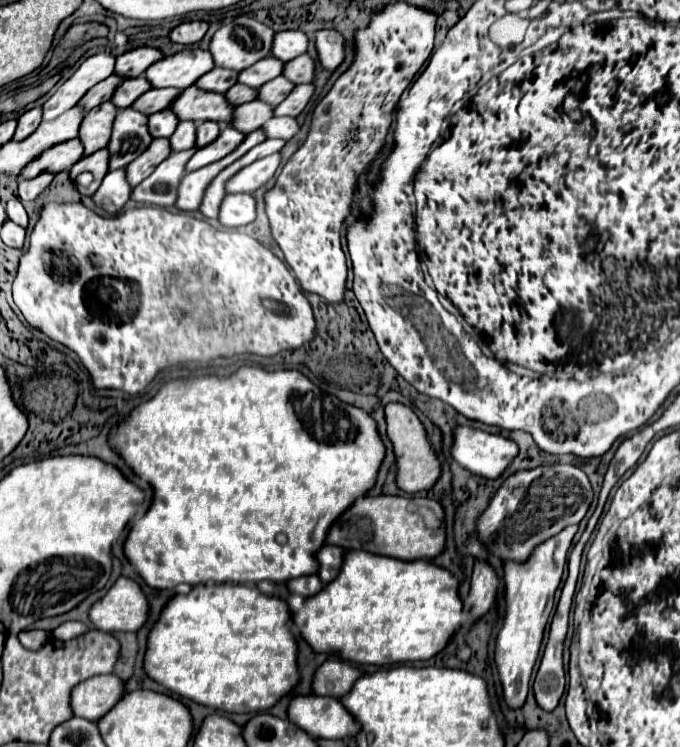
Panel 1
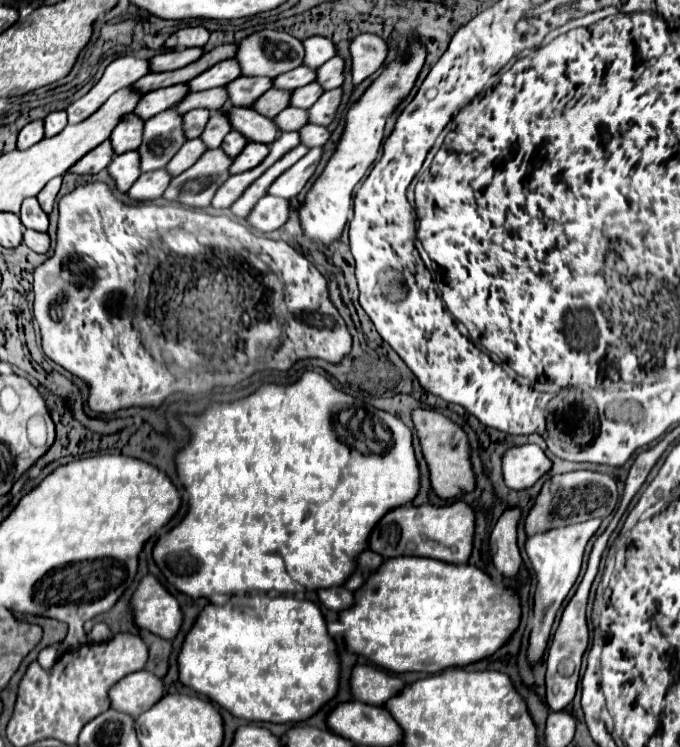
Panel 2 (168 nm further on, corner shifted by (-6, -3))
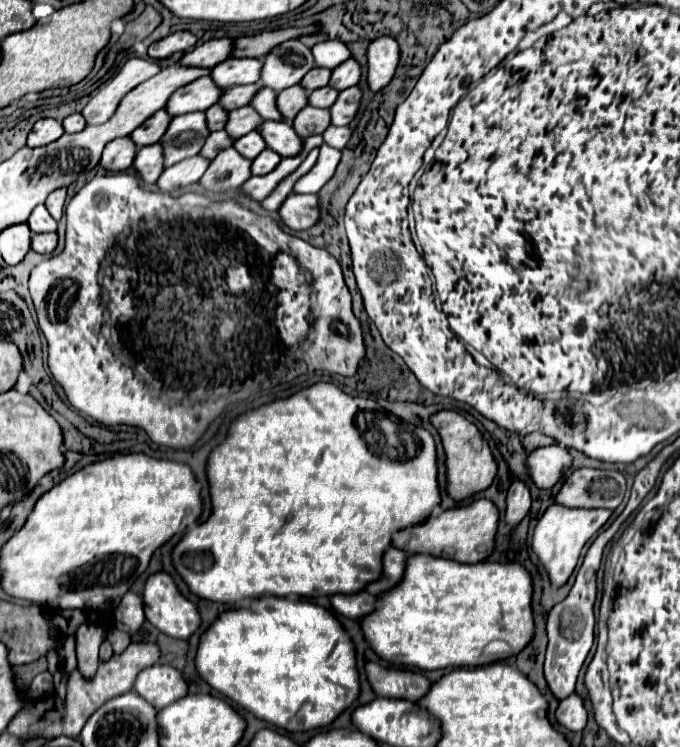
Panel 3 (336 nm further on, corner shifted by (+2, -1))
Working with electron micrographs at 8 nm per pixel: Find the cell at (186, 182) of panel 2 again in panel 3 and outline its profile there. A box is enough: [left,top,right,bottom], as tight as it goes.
[196,148,252,194]

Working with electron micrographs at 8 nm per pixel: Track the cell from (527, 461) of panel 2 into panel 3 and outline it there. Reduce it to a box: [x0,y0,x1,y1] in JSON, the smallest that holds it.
[524,444,570,488]

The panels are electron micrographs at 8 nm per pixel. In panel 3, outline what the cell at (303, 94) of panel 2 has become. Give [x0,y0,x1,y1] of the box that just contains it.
[308,86,338,108]

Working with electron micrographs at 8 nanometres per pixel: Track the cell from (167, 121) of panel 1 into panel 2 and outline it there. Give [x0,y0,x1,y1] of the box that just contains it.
[184,110,208,138]

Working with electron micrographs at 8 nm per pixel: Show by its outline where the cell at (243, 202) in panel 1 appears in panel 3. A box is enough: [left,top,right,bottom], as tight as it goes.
[278,194,318,230]

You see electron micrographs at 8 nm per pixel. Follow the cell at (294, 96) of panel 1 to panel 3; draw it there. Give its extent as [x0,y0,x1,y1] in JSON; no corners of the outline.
[330,86,360,126]

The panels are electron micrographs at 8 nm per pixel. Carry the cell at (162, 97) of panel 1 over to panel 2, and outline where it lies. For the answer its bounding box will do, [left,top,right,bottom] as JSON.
[174,88,228,112]

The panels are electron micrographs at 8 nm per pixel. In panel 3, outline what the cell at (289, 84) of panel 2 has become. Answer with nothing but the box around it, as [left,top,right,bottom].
[300,68,330,92]

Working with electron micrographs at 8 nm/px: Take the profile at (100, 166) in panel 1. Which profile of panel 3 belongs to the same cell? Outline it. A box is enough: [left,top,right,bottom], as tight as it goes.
[132,144,164,184]

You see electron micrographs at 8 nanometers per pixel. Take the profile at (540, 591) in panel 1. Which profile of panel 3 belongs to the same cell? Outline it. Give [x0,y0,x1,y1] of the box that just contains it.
[532,506,610,588]

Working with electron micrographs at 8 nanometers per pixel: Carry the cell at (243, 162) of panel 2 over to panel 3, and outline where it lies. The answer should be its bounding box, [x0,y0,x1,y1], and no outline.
[250,150,280,174]

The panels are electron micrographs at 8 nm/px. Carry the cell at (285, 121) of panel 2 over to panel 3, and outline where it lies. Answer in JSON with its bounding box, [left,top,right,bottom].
[292,106,330,138]

